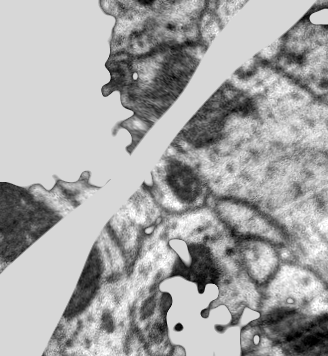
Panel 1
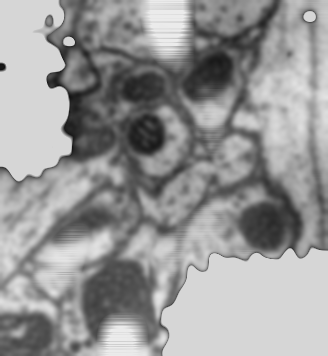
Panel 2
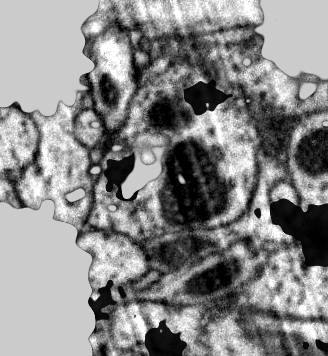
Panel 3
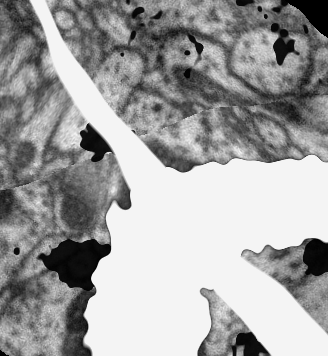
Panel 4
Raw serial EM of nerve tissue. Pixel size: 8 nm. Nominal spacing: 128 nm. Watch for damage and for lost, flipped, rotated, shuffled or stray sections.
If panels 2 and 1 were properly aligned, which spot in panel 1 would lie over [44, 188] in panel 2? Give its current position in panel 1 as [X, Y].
[272, 170]

